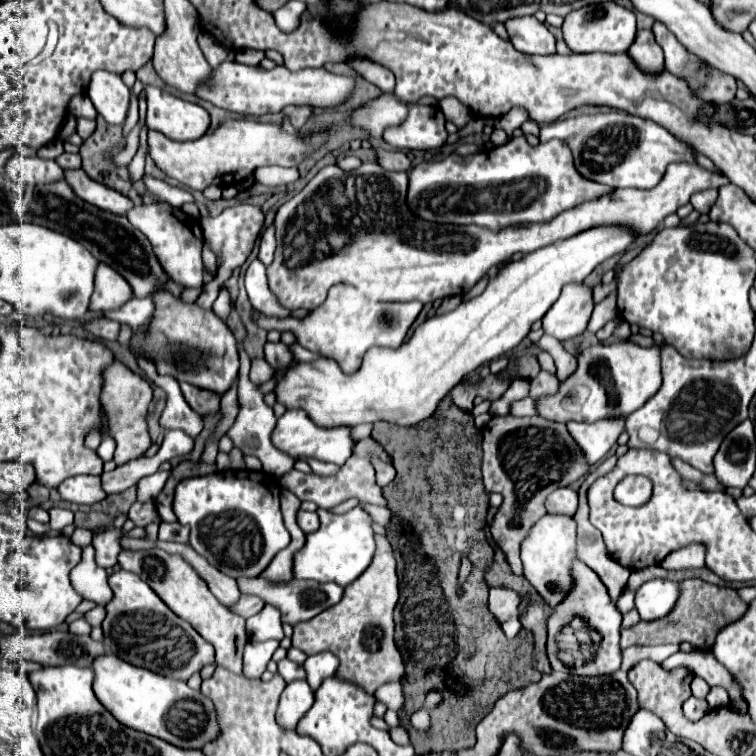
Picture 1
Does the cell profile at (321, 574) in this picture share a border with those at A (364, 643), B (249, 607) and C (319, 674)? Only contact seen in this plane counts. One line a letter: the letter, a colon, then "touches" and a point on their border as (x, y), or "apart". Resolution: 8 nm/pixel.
A: touches (367, 566)
B: apart
C: apart

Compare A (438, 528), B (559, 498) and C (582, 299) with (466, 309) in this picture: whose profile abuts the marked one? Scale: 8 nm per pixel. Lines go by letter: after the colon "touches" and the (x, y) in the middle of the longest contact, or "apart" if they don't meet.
A: touches (416, 423)
B: apart
C: touches (559, 295)

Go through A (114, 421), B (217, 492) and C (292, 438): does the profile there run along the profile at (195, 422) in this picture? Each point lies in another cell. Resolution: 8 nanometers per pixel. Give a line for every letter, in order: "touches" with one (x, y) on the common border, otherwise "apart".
A: touches (147, 378)
B: apart
C: apart

